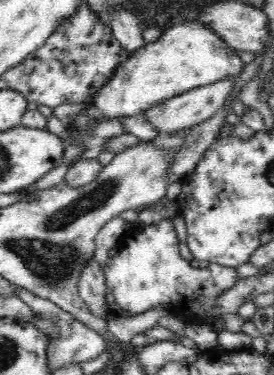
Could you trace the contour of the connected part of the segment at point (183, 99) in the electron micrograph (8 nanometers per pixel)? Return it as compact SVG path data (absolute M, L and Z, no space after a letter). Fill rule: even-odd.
M230 76L224 78L218 83L196 87L194 90L184 91L181 95L164 99L158 104L147 108L141 117L144 117L156 131L165 131L165 133L182 133L194 124L200 124L207 121L215 115L218 109L225 103L233 86L233 81L237 77Z

